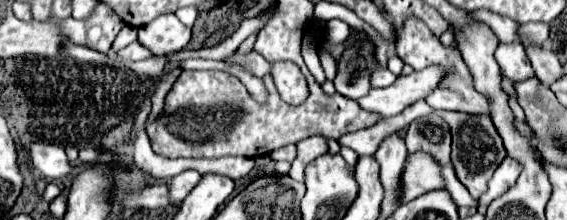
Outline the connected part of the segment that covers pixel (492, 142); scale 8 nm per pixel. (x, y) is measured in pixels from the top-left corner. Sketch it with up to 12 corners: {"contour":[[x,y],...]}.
{"contour":[[437,112],[451,126],[451,164],[479,200],[507,156],[487,116]]}

